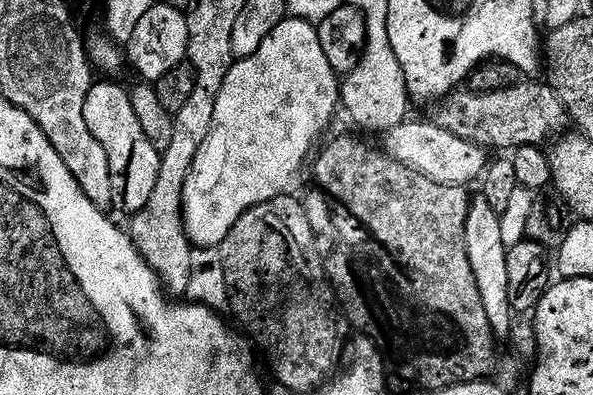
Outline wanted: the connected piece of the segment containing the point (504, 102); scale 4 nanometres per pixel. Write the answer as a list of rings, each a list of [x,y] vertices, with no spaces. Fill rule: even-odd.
[[[520,82],[517,86],[492,92],[456,90],[438,101],[436,108],[439,109],[433,116],[433,122],[449,134],[467,143],[477,144],[484,150],[491,150],[494,144],[508,150],[523,148],[527,144],[542,145],[542,140],[550,141],[568,131],[569,117],[550,84],[531,83],[535,82]]]

